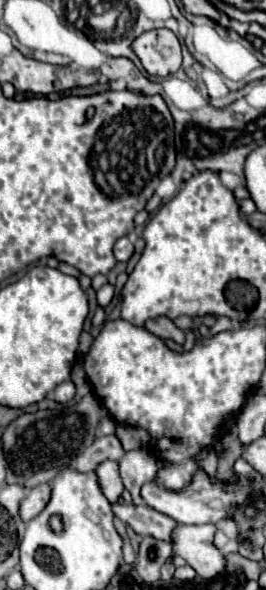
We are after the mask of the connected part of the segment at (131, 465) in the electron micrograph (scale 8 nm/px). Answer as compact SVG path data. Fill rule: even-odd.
M136 449L136 451L128 451L122 459L120 459L120 475L124 481L124 487L130 491L132 495L132 503L134 505L142 505L144 499L140 497L140 489L144 483L156 479L156 461L154 455L146 449Z

